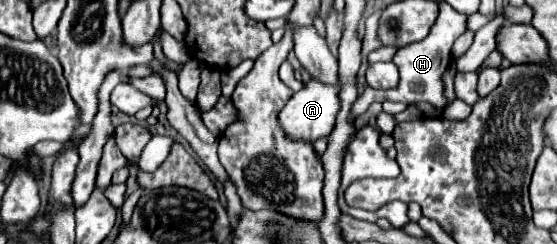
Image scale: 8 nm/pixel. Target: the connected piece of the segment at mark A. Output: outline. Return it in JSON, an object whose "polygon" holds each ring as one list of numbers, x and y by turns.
{"polygon":[[306,79,304,87,292,95,292,99,286,103,286,107,280,113,280,123,284,127,284,131,290,137,296,139,308,139,308,141,316,141,322,135,328,135,328,131,332,131,334,125,334,111,340,109,340,83,336,85,326,85,320,83,316,79]]}

